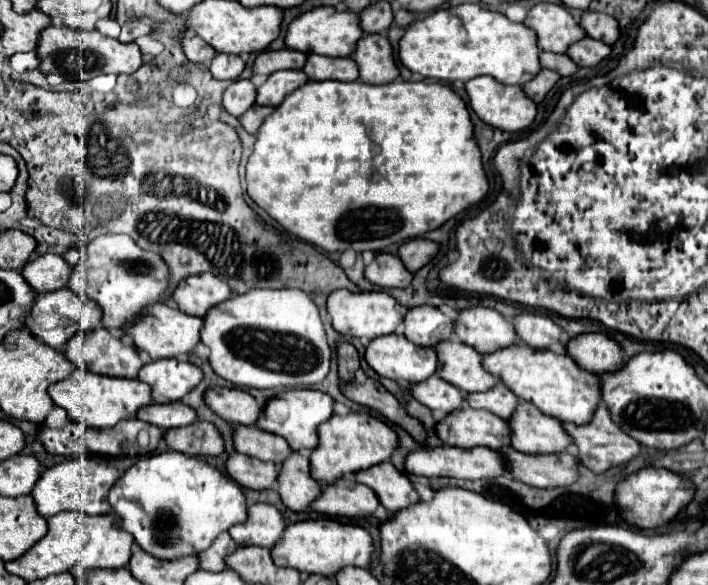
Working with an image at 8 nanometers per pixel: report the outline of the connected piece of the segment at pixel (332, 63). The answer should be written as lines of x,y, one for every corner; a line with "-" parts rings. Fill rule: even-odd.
310,53
302,71
312,81
326,81
326,79
356,81
358,79
356,63
350,57
324,57
324,55

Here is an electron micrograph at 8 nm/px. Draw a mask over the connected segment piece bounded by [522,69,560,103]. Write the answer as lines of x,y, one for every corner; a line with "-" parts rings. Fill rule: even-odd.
542,69
532,81
528,81
526,85
522,85
524,93
534,99
536,103
542,101
546,97
546,93
554,87
554,83
560,79
560,75
556,71
550,71
550,69

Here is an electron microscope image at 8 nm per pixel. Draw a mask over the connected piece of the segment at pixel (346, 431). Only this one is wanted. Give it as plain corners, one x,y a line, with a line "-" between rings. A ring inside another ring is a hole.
368,413
332,415
328,423
320,425
320,447
316,447
310,457
312,477
324,485
330,485
342,479
344,475
354,475
382,461
390,461
396,449
398,449
398,435
382,419
376,419

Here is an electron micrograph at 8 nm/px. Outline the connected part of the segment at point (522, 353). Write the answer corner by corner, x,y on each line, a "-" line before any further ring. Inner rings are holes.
526,345
520,347
512,347
512,351
496,351
496,355
488,355
484,357
484,367
488,367
488,371
494,371
494,375
500,375
502,383
510,389
516,391
516,395
520,395
520,399
534,403
540,411
546,411
552,417
562,419
564,423
576,423
576,425
586,425
592,421
594,411
598,409
600,401
602,401
602,387
600,387
600,375
580,367
570,355
566,353
554,353
550,349
530,349

